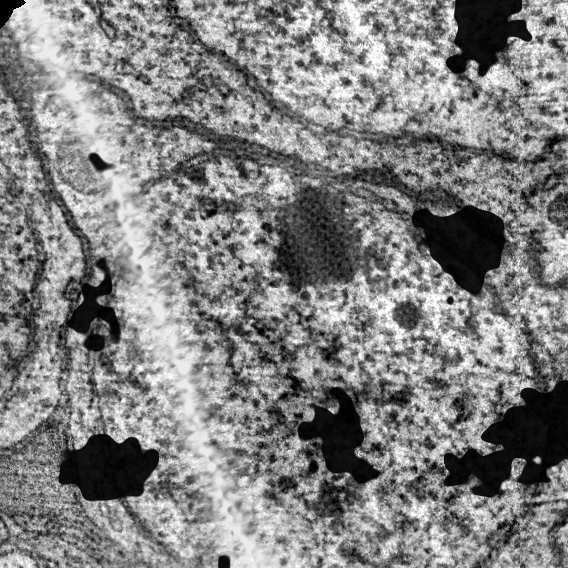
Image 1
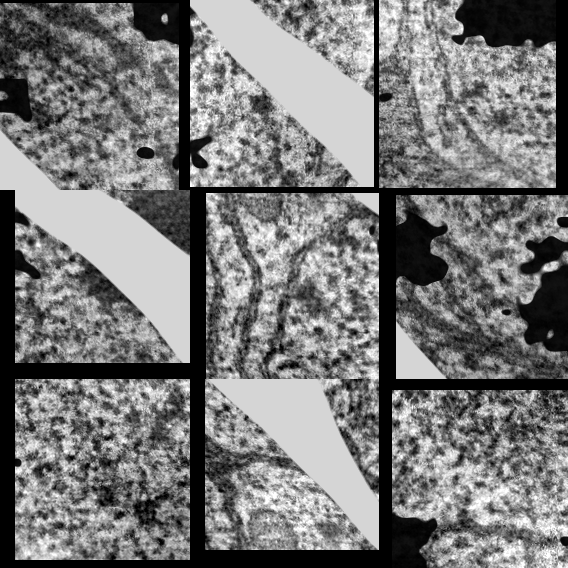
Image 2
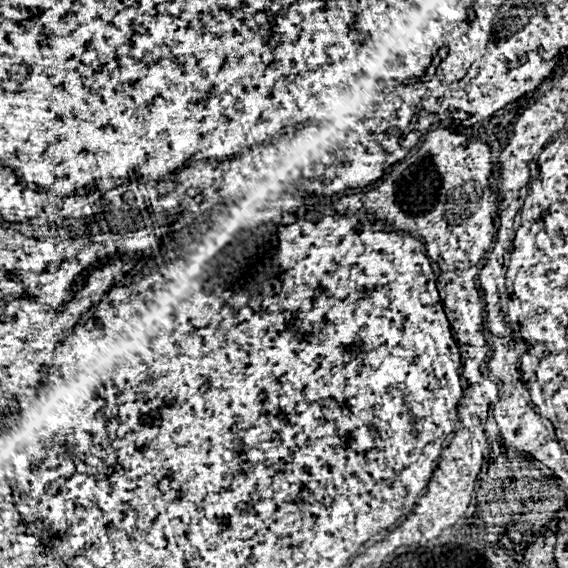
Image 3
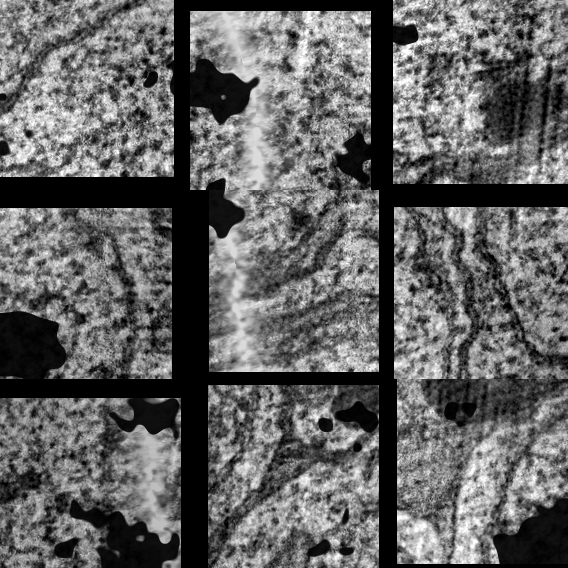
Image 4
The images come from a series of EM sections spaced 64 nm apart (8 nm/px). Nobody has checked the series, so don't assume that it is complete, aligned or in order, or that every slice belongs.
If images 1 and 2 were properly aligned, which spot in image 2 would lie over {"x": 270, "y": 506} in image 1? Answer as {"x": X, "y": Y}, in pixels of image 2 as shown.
{"x": 85, "y": 521}

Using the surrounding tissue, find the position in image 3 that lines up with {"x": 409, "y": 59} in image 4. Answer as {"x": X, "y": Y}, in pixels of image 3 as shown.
{"x": 347, "y": 323}

